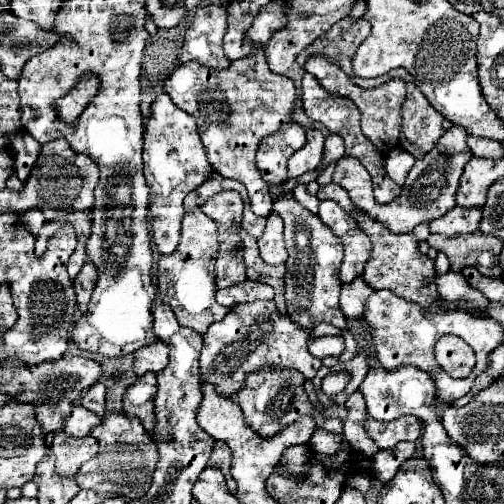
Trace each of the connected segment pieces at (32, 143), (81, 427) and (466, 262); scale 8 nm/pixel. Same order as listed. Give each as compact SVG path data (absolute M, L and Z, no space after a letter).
M19 132L13 142L11 142L11 154L15 158L15 174L21 182L27 182L35 162L37 162L37 156L41 154L41 144L31 138L27 132Z
M79 404L73 406L71 416L65 422L65 434L73 438L83 438L89 436L95 426L99 426L101 418L97 414L91 414L89 410L83 410Z
M431 234L427 238L429 246L443 252L449 258L451 270L461 272L467 266L477 268L485 276L501 276L499 254L503 240L483 234L463 234L463 236L443 236Z

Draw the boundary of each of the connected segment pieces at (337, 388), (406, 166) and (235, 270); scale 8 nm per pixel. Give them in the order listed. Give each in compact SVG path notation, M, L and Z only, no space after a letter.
M331 374L331 376L327 376L325 380L323 380L323 390L325 390L325 394L327 396L335 396L335 394L339 394L343 388L347 386L347 374Z
M395 148L395 150L391 150L391 154L387 154L385 172L387 172L387 176L389 176L395 184L403 186L403 182L405 182L409 170L413 168L413 164L415 164L415 158L413 158L411 154L407 154L407 152Z
M233 250L219 254L215 264L215 276L217 276L217 288L241 284L247 278L241 254L235 254Z

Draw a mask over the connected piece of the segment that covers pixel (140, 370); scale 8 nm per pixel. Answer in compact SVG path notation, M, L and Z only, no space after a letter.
M157 340L155 344L139 348L133 356L135 356L133 370L137 376L143 376L145 372L157 374L159 370L163 370L169 364L169 346L161 340Z

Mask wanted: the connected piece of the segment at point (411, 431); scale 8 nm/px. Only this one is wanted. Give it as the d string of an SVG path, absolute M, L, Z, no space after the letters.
M369 414L365 416L365 430L381 450L391 450L401 440L415 442L421 436L421 428L423 422L417 416L401 416L391 422L379 422Z

